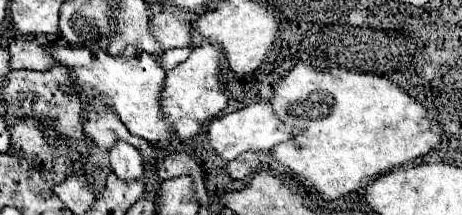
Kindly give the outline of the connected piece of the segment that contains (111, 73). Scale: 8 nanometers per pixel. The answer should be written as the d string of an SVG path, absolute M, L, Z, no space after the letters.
M55 46L49 48L49 52L57 62L73 70L77 90L83 92L85 96L99 96L105 104L109 104L131 134L145 138L153 146L159 146L175 138L173 124L161 110L161 92L167 72L159 66L155 56L141 52L137 48L127 48L127 52L123 52L121 56L109 56L103 50L73 46L67 48Z

